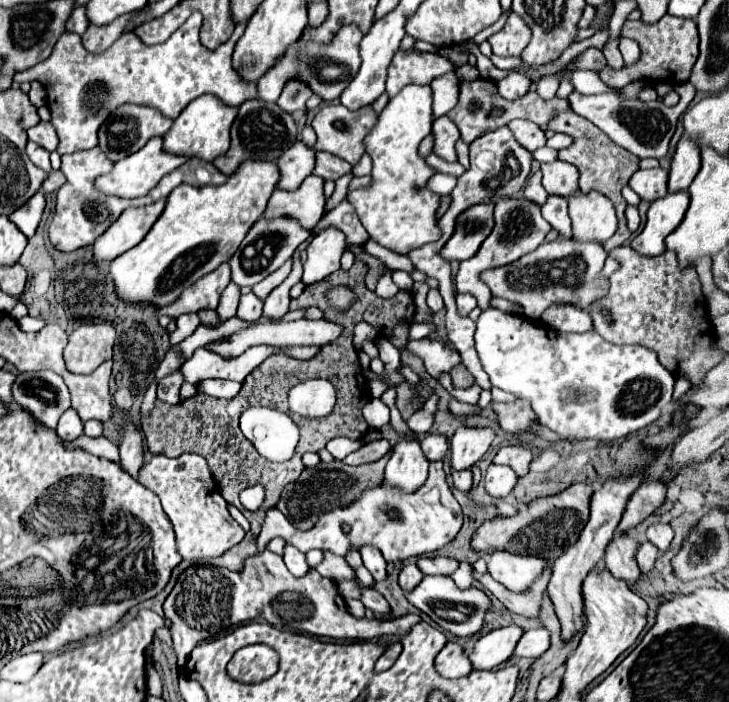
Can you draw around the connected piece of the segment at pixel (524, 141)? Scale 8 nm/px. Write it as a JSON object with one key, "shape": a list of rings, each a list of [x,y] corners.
{"shape":[[[513,120],[513,122],[509,124],[509,128],[511,128],[515,140],[517,140],[523,148],[527,148],[529,152],[535,152],[537,148],[545,146],[545,142],[547,142],[545,132],[543,132],[537,124],[533,124],[533,122],[529,122],[529,120]]]}

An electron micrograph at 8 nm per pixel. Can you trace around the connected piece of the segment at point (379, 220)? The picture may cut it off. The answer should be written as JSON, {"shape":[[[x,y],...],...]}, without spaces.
{"shape":[[[409,84],[379,114],[379,122],[365,136],[365,152],[373,160],[371,184],[347,194],[369,238],[391,252],[407,256],[413,248],[439,240],[437,208],[441,196],[427,190],[427,180],[435,174],[431,166],[419,156],[421,140],[431,132],[431,88]]]}

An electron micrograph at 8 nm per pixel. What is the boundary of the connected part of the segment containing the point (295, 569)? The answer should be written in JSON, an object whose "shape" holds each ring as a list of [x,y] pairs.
{"shape":[[[285,544],[285,552],[283,552],[283,560],[285,560],[285,566],[289,568],[289,572],[293,576],[305,576],[309,572],[309,564],[307,564],[307,558],[303,552],[299,552],[297,548],[293,548],[291,544]]]}

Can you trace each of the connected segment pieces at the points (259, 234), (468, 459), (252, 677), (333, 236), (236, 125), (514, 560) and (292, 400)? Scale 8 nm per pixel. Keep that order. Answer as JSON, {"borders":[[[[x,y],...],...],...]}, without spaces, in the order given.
{"borders":[[[[259,218],[253,228],[249,230],[249,234],[243,238],[241,246],[237,248],[237,252],[233,254],[233,258],[229,260],[229,268],[231,268],[231,280],[237,286],[253,286],[257,282],[261,282],[267,274],[275,272],[287,258],[291,258],[291,254],[295,252],[295,248],[309,238],[309,232],[303,230],[295,220],[289,218],[277,218],[277,220],[265,220]]],[[[459,426],[451,440],[451,466],[453,470],[467,470],[483,458],[495,432],[491,428],[465,428]]],[[[265,644],[241,648],[227,664],[231,678],[243,683],[258,683],[273,676],[279,668],[279,656]]],[[[327,228],[317,238],[313,238],[313,242],[305,250],[307,258],[303,260],[301,282],[305,286],[311,286],[327,278],[331,272],[337,272],[345,246],[345,236],[335,228]]],[[[251,100],[239,106],[239,116],[233,122],[233,142],[225,156],[217,156],[213,160],[215,168],[223,174],[233,174],[237,166],[245,160],[277,160],[293,142],[297,130],[291,114],[283,112],[277,104],[269,104],[263,100]]],[[[497,550],[487,556],[487,572],[511,592],[525,592],[541,574],[545,560]]],[[[307,379],[300,382],[295,390],[289,390],[289,408],[295,414],[307,416],[307,418],[323,418],[333,410],[333,406],[335,406],[335,388],[328,380]]]]}

